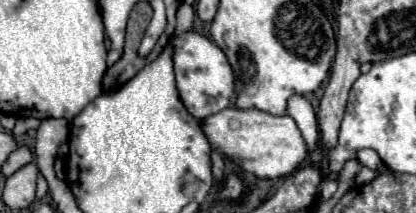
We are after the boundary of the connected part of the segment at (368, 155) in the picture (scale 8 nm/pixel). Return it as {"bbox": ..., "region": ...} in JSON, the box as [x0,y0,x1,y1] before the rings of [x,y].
{"bbox":[357,150,383,170],"region":[[[359,150],[357,158],[359,158],[359,162],[361,162],[363,166],[367,166],[367,168],[371,168],[371,170],[379,170],[379,168],[383,166],[381,158],[379,158],[373,150]]]}

